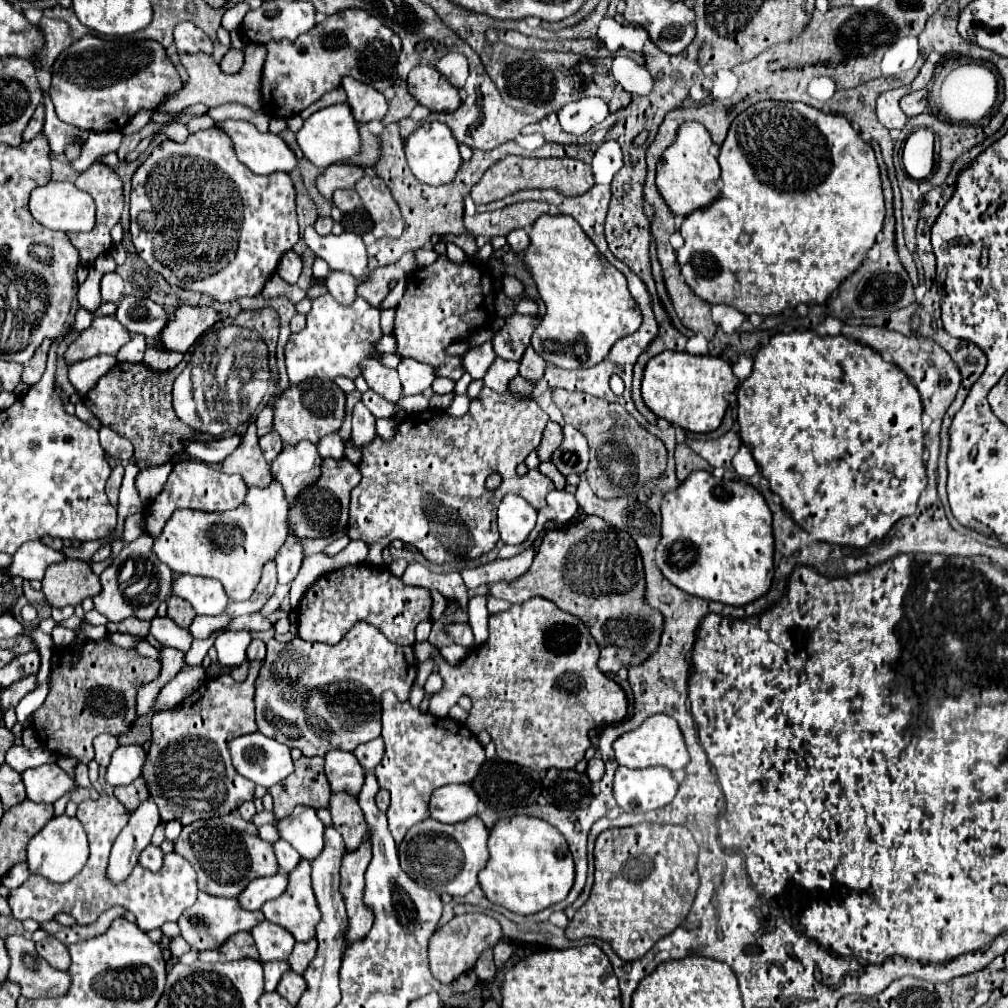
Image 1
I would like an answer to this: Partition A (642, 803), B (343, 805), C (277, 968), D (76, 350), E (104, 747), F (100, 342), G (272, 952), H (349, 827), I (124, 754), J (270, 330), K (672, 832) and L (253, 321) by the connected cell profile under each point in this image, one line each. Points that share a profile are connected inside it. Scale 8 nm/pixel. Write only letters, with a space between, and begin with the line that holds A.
A
B H
C
D F
E
G
I
J L
K

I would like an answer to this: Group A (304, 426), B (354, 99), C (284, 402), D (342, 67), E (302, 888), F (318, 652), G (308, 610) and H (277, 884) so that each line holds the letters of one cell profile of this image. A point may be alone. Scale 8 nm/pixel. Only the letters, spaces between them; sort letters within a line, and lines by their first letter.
A C
B
D
E
F
G
H

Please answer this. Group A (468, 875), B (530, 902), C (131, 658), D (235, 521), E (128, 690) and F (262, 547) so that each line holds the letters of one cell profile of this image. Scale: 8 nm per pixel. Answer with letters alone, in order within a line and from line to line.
A
B
C E
D F

